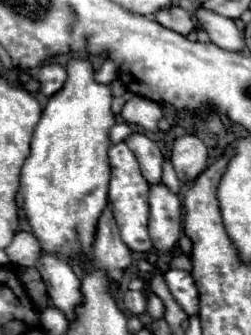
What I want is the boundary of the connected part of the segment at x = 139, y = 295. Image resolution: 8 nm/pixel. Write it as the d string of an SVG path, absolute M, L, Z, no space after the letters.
M127 291L123 297L123 303L125 303L125 309L133 315L141 315L147 307L147 299L143 291Z

